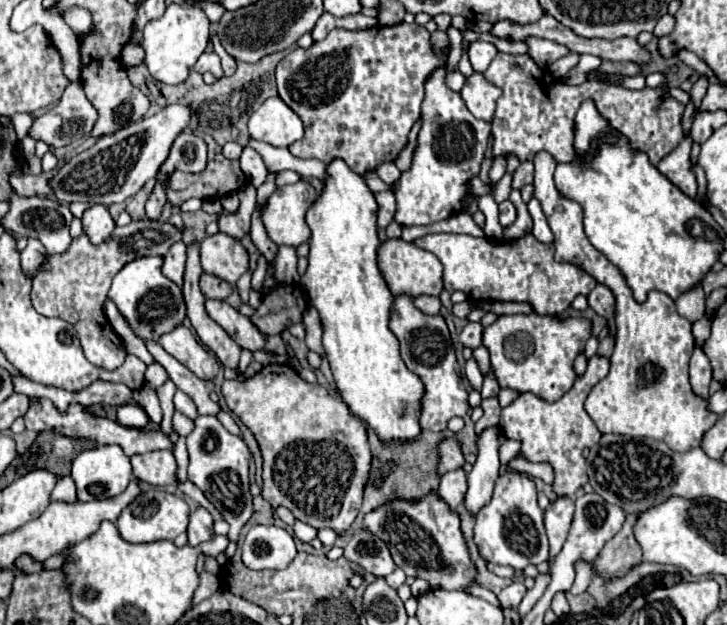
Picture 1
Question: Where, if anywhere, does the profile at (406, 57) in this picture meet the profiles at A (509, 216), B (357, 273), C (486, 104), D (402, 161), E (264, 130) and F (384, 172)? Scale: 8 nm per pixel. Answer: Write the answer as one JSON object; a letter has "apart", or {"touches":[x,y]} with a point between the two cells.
{"A":"apart","B":{"touches":[345,163]},"C":"apart","D":{"touches":[407,139]},"E":{"touches":[299,119]},"F":{"touches":[383,163]}}

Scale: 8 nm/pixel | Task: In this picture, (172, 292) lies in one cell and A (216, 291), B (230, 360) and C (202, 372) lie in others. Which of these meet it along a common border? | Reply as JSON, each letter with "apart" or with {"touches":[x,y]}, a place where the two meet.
{"A":"apart","B":{"touches":[185,303]},"C":{"touches":[170,331]}}

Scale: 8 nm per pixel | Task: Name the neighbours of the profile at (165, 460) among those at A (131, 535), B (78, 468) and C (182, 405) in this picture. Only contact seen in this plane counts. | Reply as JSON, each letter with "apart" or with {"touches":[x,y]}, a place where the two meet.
{"A":{"touches":[162,487]},"B":{"touches":[131,467]},"C":"apart"}

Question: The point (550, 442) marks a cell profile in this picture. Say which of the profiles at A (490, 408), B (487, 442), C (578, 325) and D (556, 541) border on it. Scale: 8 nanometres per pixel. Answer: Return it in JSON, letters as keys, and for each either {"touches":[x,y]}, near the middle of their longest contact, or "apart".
{"A":{"touches":[499,418]},"B":{"touches":[502,433]},"C":{"touches":[550,401]},"D":{"touches":[566,496]}}

